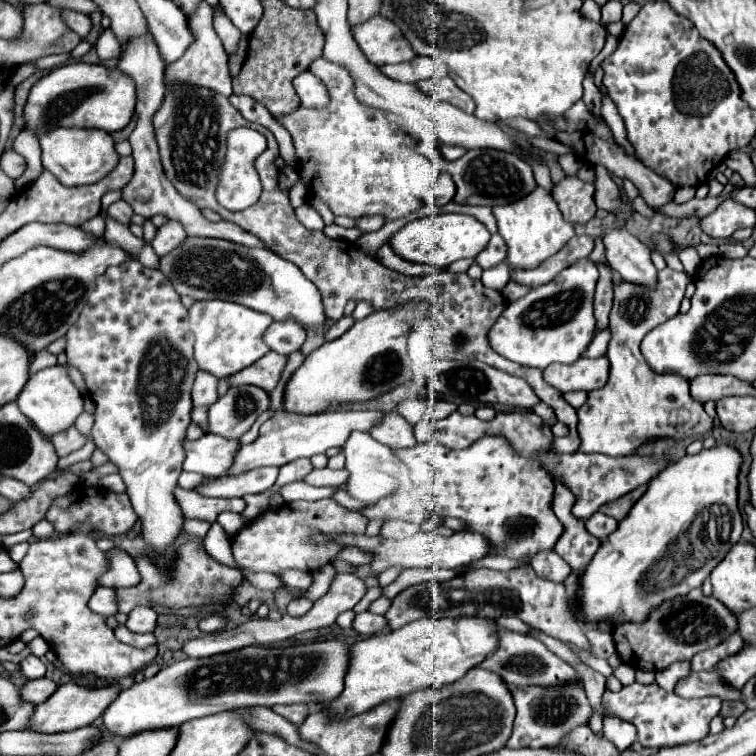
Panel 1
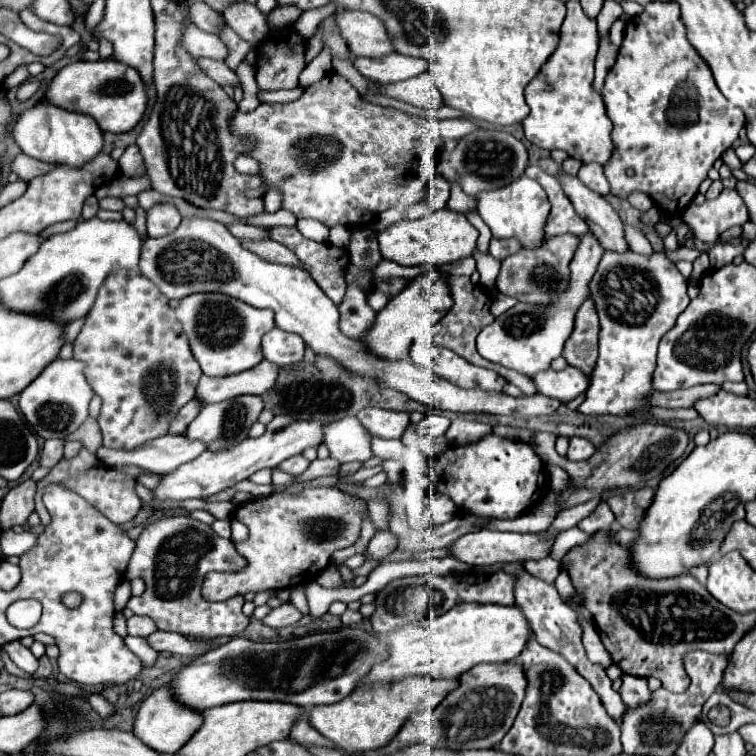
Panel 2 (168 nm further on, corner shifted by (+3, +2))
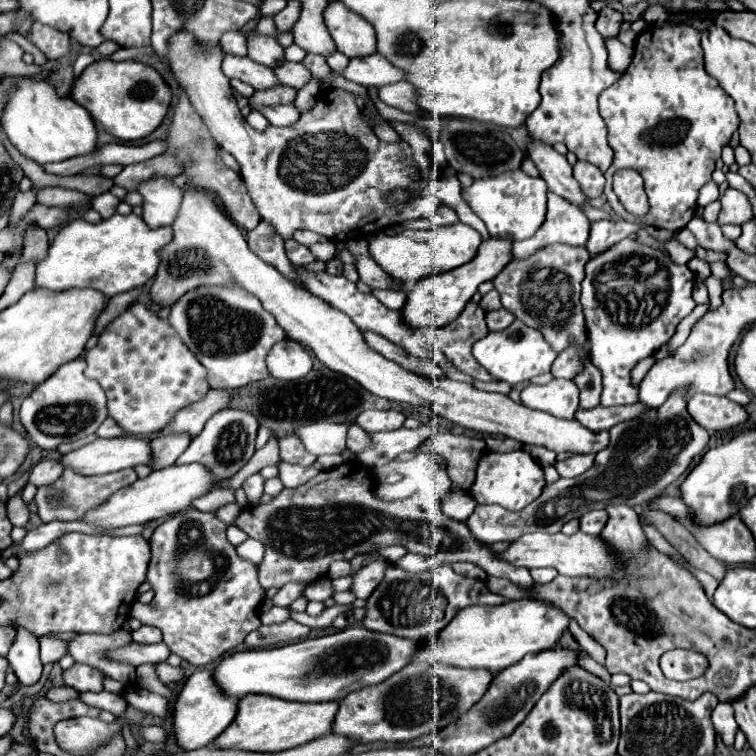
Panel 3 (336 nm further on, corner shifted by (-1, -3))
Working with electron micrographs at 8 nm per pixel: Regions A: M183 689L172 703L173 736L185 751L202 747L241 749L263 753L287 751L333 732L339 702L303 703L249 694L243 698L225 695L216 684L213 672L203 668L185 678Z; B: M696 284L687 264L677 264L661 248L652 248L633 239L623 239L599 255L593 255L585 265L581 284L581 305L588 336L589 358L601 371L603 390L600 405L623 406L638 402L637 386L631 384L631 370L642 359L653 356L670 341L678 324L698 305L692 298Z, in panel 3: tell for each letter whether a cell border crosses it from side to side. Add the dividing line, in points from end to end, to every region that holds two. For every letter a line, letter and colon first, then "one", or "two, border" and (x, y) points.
A: two, border (240, 698), (233, 720), (212, 742), (212, 746)
B: one

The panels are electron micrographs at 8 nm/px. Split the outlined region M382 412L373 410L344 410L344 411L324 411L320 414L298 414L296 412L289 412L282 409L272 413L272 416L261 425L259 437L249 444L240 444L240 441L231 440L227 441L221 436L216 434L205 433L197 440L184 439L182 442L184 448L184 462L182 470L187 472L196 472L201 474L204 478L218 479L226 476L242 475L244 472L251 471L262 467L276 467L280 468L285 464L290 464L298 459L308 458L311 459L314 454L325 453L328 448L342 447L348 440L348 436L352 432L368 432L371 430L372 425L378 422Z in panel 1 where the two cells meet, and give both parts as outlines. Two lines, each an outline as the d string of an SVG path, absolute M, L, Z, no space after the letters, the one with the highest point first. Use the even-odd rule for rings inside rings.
M282 409L261 425L259 437L249 444L240 444L226 476L242 475L262 467L280 468L298 459L311 459L328 448L342 447L352 432L368 432L378 422L382 412L373 410L324 411L320 414L298 414Z
M205 433L197 440L184 439L182 470L196 472L204 478L218 479L226 475L239 450L240 441L227 441L216 434Z

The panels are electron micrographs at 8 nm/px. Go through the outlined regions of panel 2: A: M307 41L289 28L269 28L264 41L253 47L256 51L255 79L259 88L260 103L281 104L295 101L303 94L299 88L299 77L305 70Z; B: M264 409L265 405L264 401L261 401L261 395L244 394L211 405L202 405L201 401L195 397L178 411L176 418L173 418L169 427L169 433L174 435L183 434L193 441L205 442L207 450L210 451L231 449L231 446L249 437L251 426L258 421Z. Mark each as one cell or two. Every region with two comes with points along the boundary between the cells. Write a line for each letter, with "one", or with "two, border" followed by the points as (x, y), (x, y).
A: two, border (298, 87), (274, 91), (259, 91)
B: two, border (202, 405), (199, 412), (187, 426), (185, 434)

